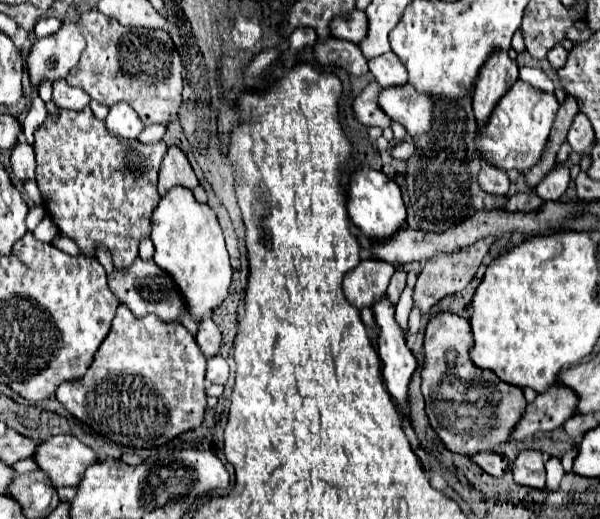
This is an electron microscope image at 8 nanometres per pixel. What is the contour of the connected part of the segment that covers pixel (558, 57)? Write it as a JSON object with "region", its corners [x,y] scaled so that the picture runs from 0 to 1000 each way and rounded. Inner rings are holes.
{"region":[[[927,85],[927,89],[913,100],[913,116],[917,116],[917,127],[920,127],[923,135],[933,135],[933,131],[943,123],[943,112],[947,112],[947,100],[943,100],[933,85]]]}

